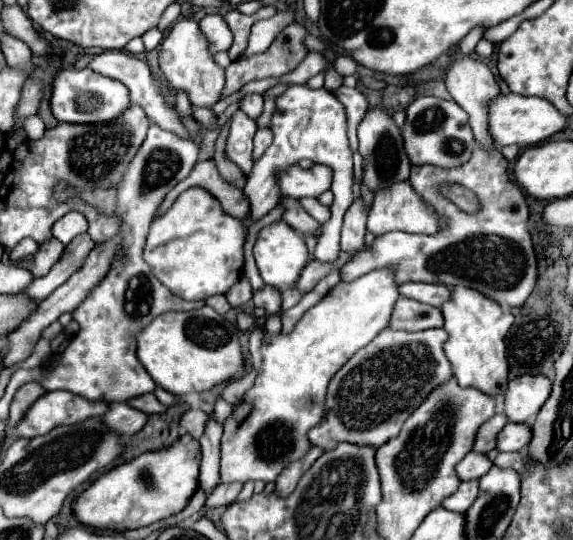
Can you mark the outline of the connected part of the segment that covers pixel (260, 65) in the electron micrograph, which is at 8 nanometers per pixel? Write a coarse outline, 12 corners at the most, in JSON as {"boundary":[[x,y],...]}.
{"boundary":[[298,23],[258,57],[226,67],[222,97],[246,83],[292,73],[308,55]]}

